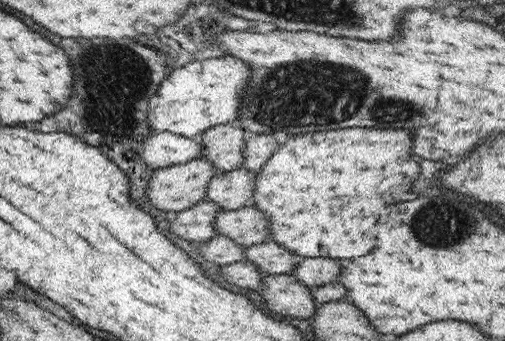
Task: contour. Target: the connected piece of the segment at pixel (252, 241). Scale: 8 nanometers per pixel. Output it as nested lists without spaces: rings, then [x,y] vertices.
[[[256,206],[221,210],[214,218],[215,235],[226,236],[241,246],[252,246],[269,239],[269,223]]]

